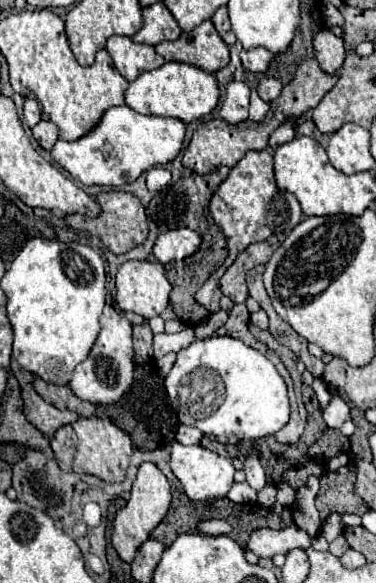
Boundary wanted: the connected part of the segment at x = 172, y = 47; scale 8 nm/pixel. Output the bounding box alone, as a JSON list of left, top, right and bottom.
[155,20,229,72]

